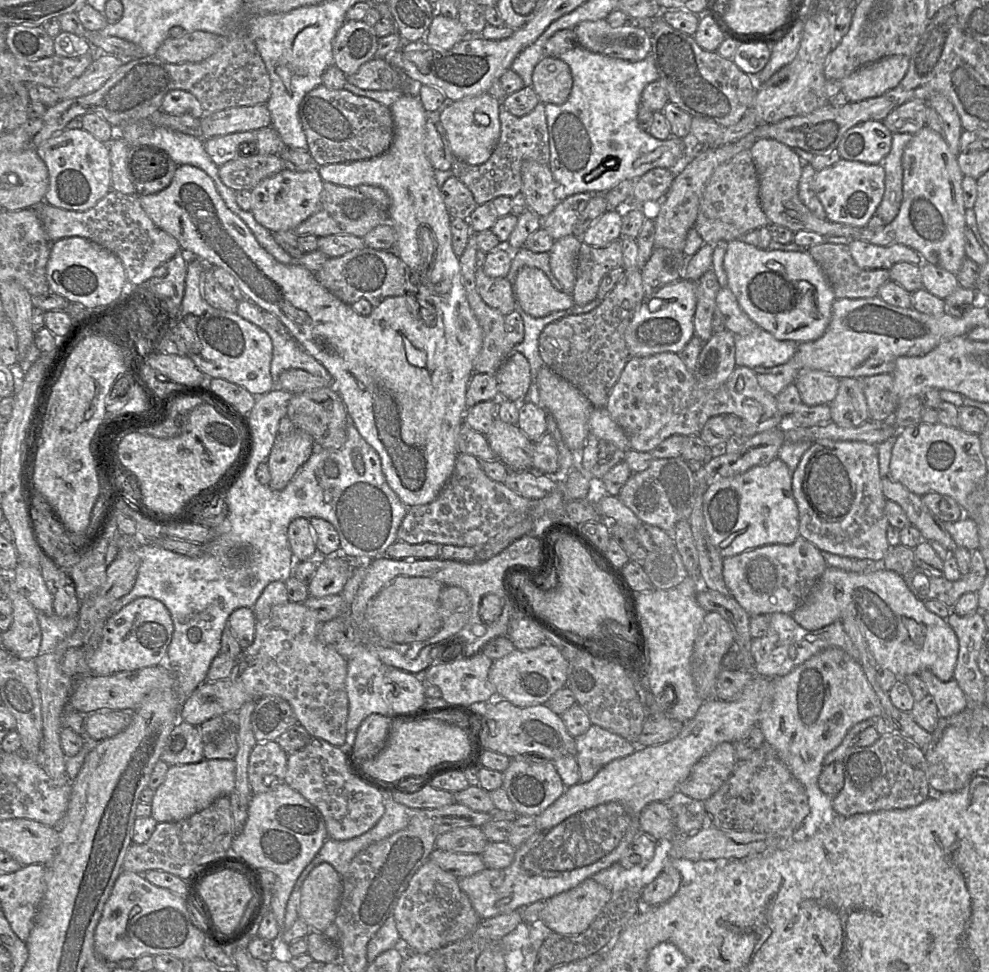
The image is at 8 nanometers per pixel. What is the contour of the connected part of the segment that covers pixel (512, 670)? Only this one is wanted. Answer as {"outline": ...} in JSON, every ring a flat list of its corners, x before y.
{"outline":[[543,644,529,650,515,649,505,657,493,661,488,679,498,696,517,707,526,708,543,705,556,691,564,688,568,666,569,661,557,647]]}

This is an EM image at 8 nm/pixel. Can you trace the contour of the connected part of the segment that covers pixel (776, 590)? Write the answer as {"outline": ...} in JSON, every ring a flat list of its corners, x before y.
{"outline":[[799,535,791,545,765,545,724,558,723,577,731,595,750,617,775,612,791,614,827,567,822,551]]}

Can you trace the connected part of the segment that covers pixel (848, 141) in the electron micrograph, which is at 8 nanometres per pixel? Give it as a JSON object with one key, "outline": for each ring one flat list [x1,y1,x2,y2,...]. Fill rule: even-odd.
{"outline":[[870,120,847,130,837,150,848,161,881,164,891,150,892,135,882,121]]}

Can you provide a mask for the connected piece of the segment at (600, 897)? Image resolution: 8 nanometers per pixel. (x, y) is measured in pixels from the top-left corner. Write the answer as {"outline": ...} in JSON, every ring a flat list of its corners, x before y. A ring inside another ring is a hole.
{"outline":[[590,877,578,886,545,900,541,920,555,933,578,935,590,926,610,898,611,892]]}

